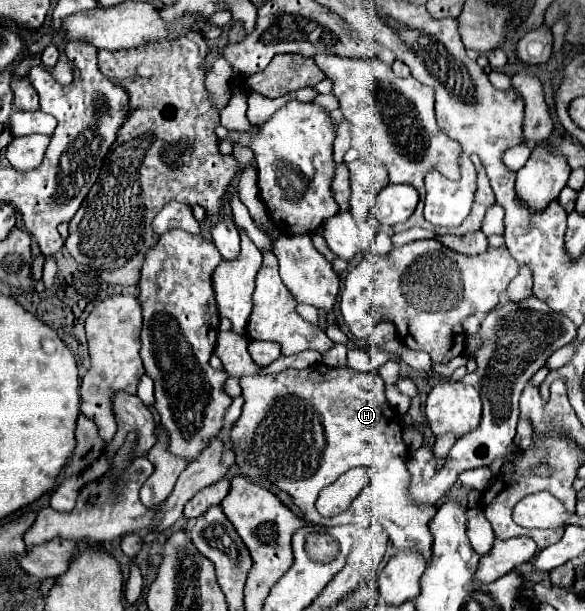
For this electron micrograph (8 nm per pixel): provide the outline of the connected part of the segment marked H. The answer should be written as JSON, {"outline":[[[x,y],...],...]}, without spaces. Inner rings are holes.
{"outline":[[[324,363],[310,365],[306,369],[284,369],[274,375],[256,375],[256,377],[242,377],[242,415],[230,431],[232,449],[236,453],[236,465],[240,467],[242,475],[250,481],[270,481],[278,489],[286,491],[294,505],[302,511],[304,519],[316,525],[360,525],[362,519],[380,519],[390,541],[394,547],[410,547],[424,555],[430,561],[432,549],[432,533],[428,529],[428,521],[434,517],[436,507],[426,507],[410,501],[406,497],[406,487],[410,481],[410,473],[406,471],[406,449],[402,443],[402,417],[388,407],[384,397],[382,377],[378,371],[370,373],[354,373],[348,367],[330,367]],[[352,467],[372,467],[372,483],[364,487],[350,505],[348,513],[336,515],[332,519],[324,519],[318,515],[314,501],[318,493],[334,483],[342,473]]]}

